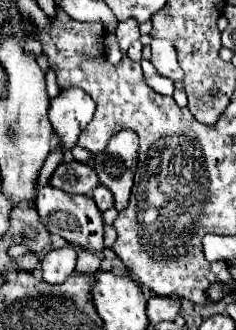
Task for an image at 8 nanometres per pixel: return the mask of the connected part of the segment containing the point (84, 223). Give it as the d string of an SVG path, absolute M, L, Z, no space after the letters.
M47 184L47 186L39 188L35 206L37 206L41 222L45 224L49 234L57 234L57 236L65 238L69 244L79 244L81 248L87 248L87 250L101 252L105 248L103 246L103 218L101 218L99 208L93 202L93 198L67 194L63 190L55 190L53 186Z

